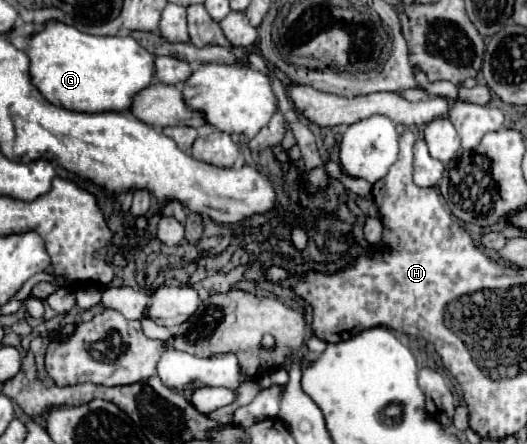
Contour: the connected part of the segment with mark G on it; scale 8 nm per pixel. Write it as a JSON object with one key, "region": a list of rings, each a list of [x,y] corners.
{"region":[[[49,21],[43,31],[31,37],[27,49],[31,59],[31,79],[33,85],[43,93],[47,101],[57,107],[81,113],[101,113],[101,111],[127,111],[133,105],[137,93],[147,89],[155,77],[155,55],[143,49],[133,37],[95,37],[77,31],[75,27],[63,25],[59,21]]]}

